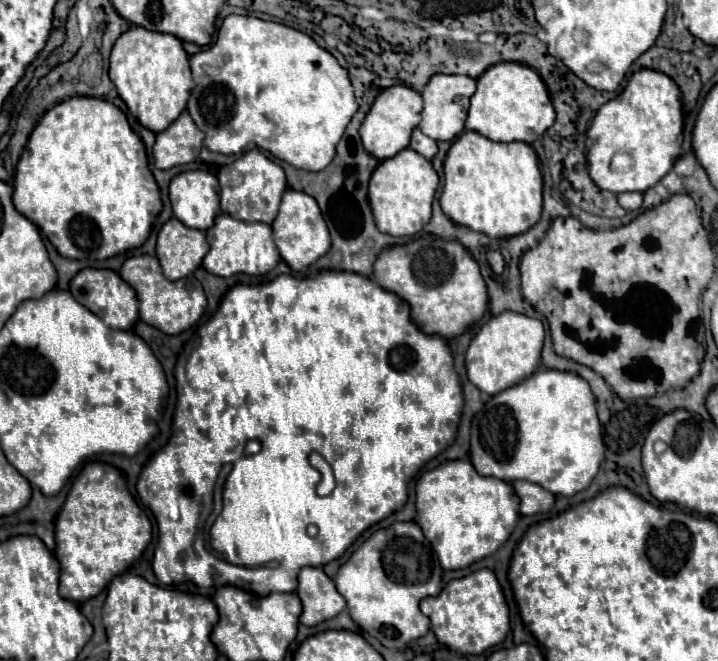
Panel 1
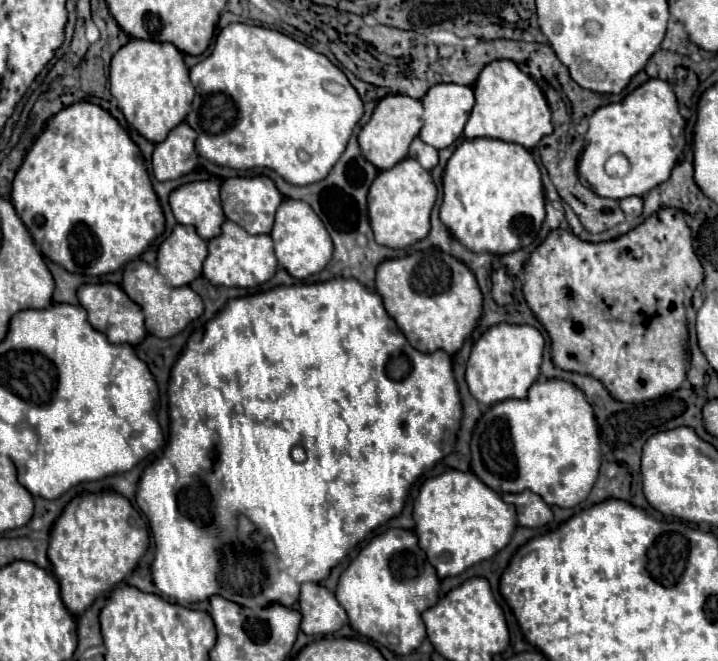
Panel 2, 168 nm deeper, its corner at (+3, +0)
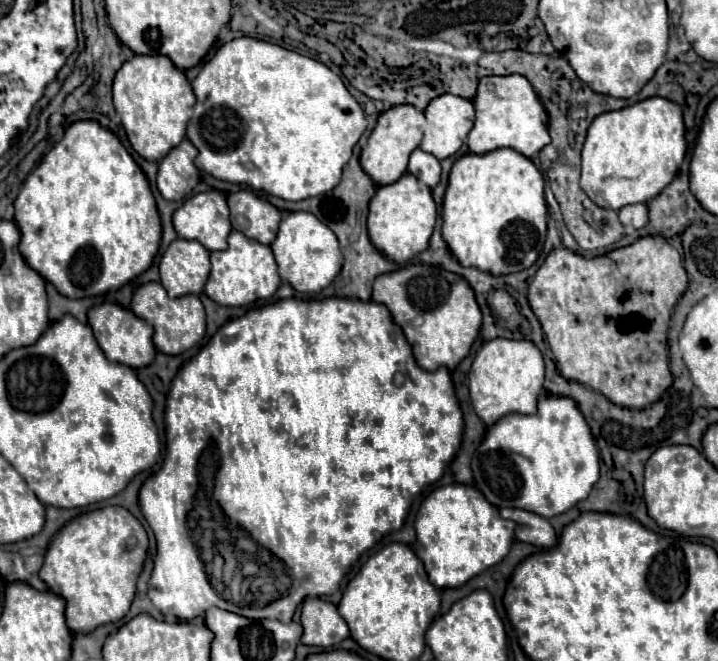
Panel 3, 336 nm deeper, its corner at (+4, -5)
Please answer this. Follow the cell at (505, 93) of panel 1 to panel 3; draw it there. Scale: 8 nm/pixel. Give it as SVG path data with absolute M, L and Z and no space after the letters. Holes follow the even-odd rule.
M493 75L479 81L477 95L473 97L477 111L475 125L467 135L467 145L471 153L483 155L499 147L511 147L525 157L535 155L549 143L547 131L547 111L543 109L539 97L535 95L531 83L523 75Z

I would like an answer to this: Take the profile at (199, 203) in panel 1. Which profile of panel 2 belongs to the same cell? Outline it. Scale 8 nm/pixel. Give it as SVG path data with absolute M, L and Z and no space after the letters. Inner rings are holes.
M210 178L184 184L170 194L170 206L178 224L194 226L204 240L218 236L226 220L220 206L220 184L222 180Z

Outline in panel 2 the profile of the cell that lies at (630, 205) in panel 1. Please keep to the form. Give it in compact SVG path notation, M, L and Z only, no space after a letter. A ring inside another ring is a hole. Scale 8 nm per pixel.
M630 196L630 198L620 200L620 206L622 206L626 216L634 216L636 218L636 216L642 214L642 198L638 198L638 196Z

